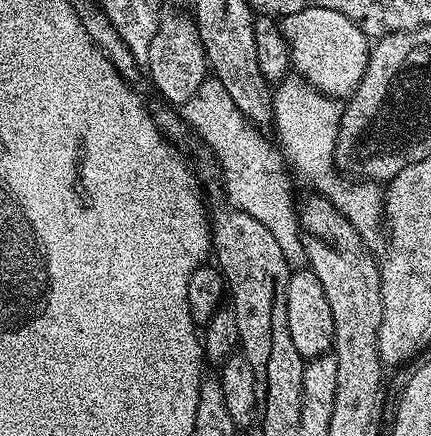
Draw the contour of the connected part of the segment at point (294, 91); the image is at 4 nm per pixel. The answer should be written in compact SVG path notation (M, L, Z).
M287 77L278 84L273 91L273 132L279 138L279 143L283 146L283 155L287 158L287 163L295 167L295 171L307 183L312 183L314 190L323 198L329 200L357 229L360 235L370 237L375 230L380 230L383 218L383 200L385 191L378 182L375 181L352 181L344 177L337 170L335 165L335 142L339 132L339 117L341 114L341 103L338 98L322 95L314 87L310 87L307 82L299 77Z

